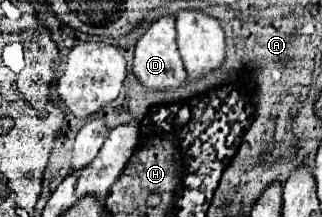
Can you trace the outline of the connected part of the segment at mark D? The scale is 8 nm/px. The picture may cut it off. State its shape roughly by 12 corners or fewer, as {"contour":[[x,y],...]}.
{"contour":[[175,18],[153,22],[135,48],[133,74],[149,90],[187,82]]}

